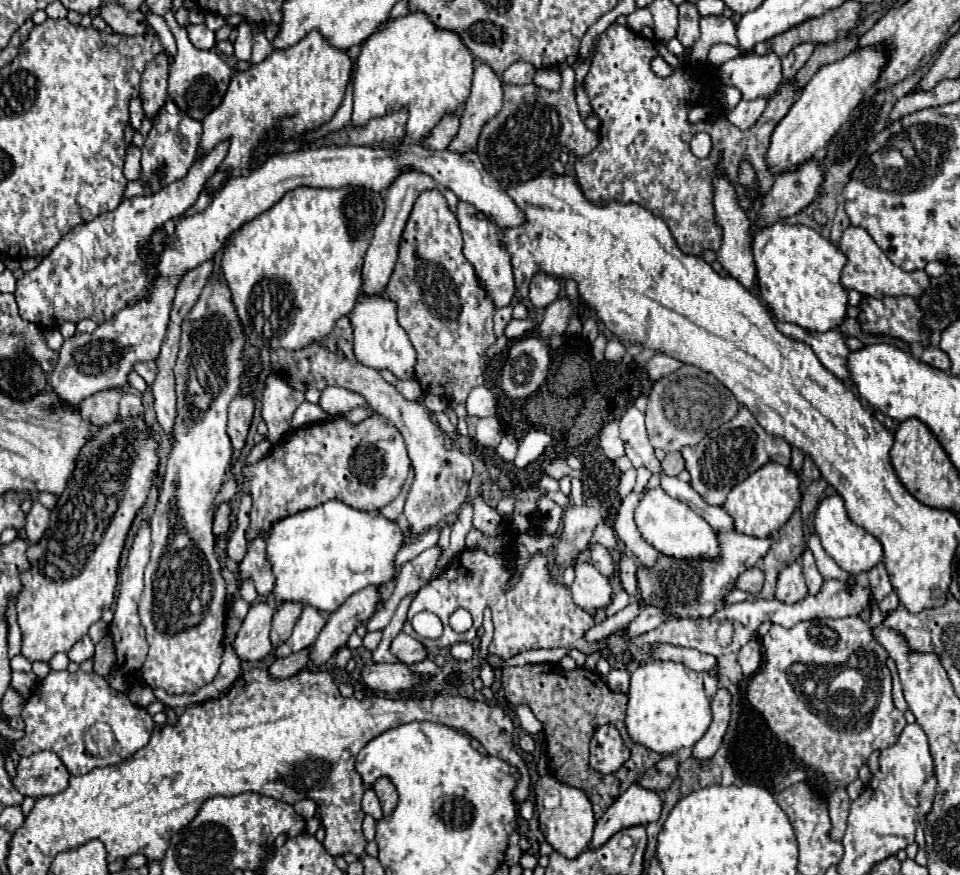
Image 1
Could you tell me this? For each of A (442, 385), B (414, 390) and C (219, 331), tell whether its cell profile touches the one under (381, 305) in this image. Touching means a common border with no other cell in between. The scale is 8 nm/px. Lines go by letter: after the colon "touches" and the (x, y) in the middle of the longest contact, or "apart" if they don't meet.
A: touches (404, 330)
B: touches (407, 379)
C: apart

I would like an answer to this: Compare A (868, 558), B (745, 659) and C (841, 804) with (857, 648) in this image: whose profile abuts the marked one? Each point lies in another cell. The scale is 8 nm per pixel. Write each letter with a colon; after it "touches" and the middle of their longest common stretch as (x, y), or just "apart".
A: apart
B: touches (762, 659)
C: touches (838, 785)

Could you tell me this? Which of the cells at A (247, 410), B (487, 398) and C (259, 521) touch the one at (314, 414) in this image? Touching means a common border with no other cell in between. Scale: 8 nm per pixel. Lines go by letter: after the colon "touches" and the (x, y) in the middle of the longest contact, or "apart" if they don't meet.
A: apart
B: apart
C: touches (310, 424)

